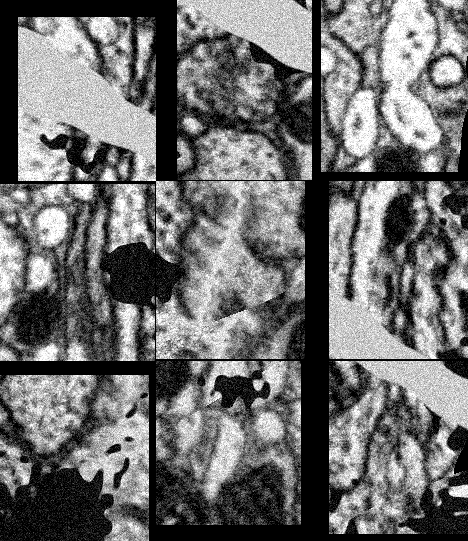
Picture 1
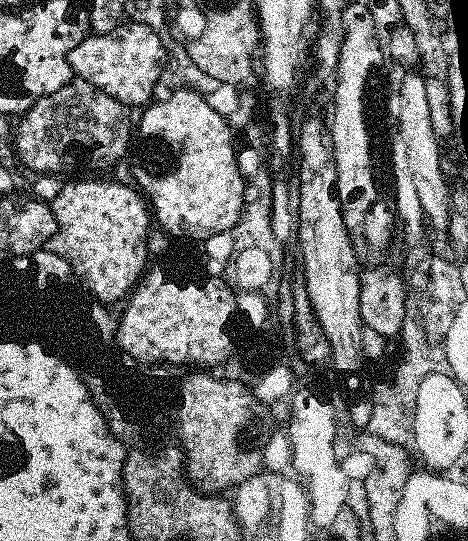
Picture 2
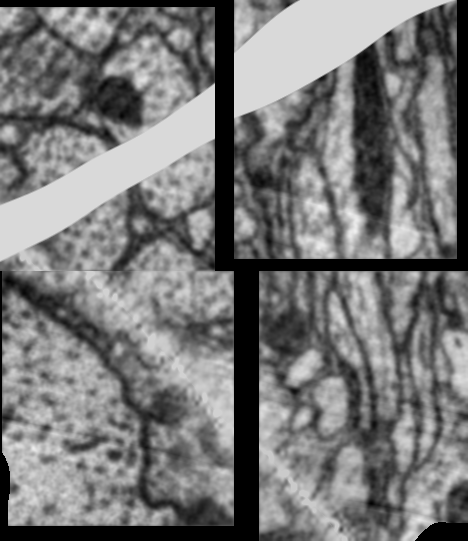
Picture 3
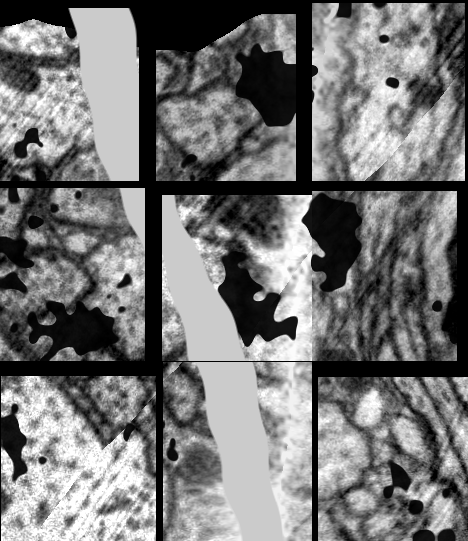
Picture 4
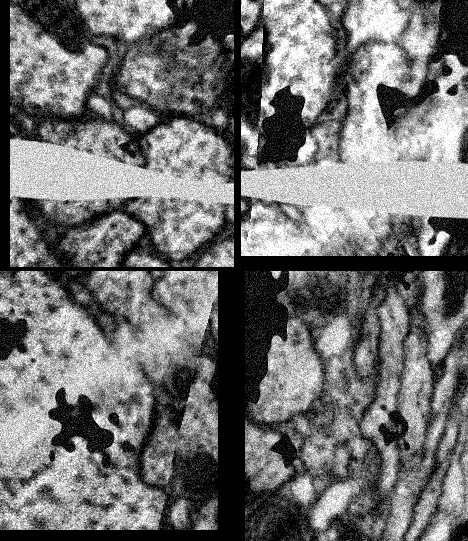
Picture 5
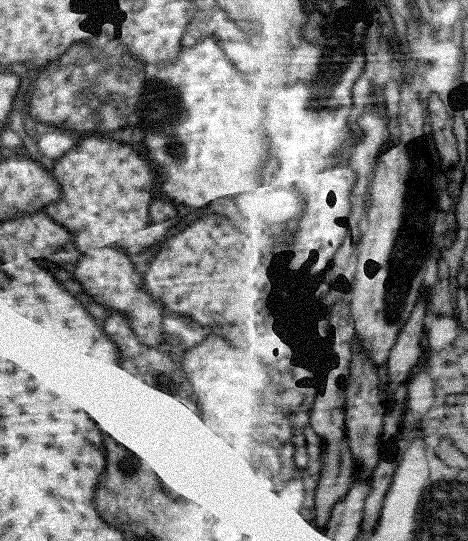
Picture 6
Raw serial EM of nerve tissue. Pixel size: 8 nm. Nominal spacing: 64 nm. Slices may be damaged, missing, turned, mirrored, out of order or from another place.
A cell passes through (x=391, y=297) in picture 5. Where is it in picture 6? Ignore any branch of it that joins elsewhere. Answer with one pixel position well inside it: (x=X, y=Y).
(x=328, y=415)

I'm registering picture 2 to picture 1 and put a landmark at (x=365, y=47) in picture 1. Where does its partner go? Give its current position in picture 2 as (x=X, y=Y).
(x=401, y=444)

